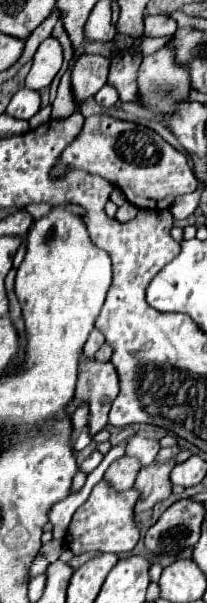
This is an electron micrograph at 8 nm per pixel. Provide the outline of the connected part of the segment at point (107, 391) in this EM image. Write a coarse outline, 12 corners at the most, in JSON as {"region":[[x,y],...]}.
{"region":[[82,357],[76,399],[90,403],[90,435],[118,395],[114,365]]}

